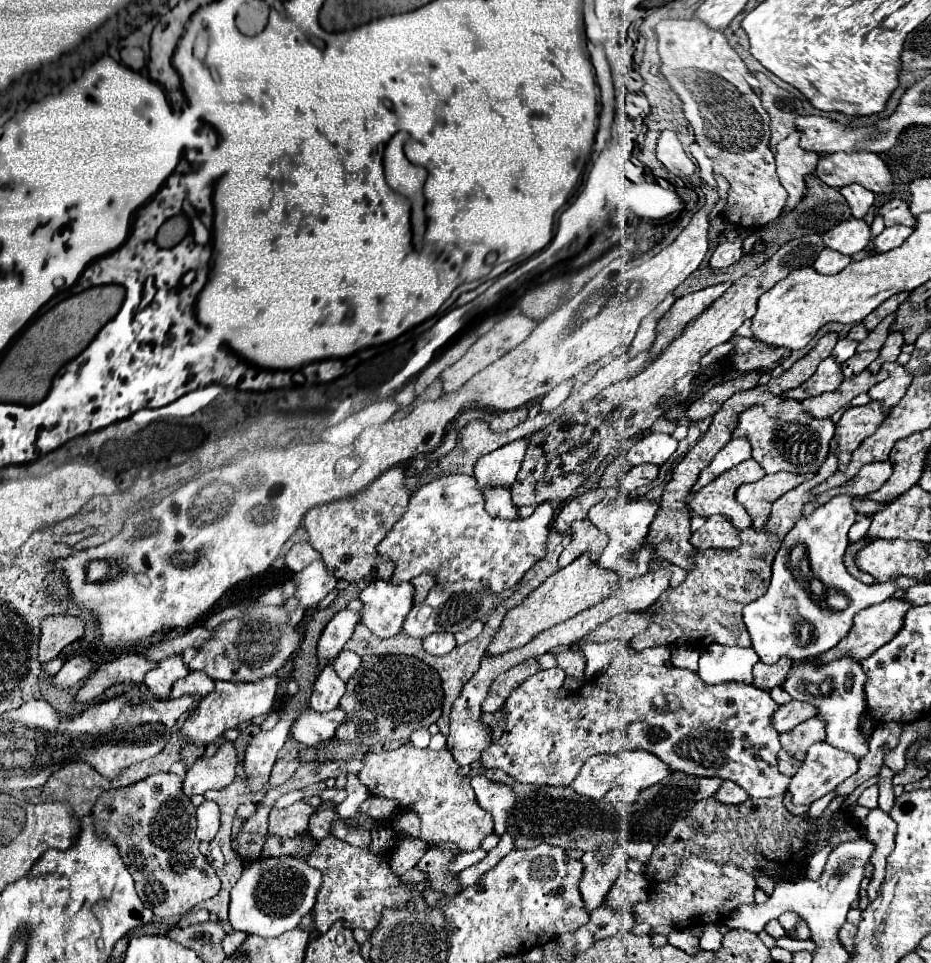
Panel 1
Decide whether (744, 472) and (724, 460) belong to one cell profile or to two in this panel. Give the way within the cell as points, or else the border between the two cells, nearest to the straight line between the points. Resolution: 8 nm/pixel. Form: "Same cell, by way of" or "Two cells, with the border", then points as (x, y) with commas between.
Two cells, with the border (694, 514), (691, 506), (692, 500), (702, 488), (705, 488), (711, 481), (714, 481), (721, 473), (726, 473), (739, 465), (739, 463), (752, 458)

